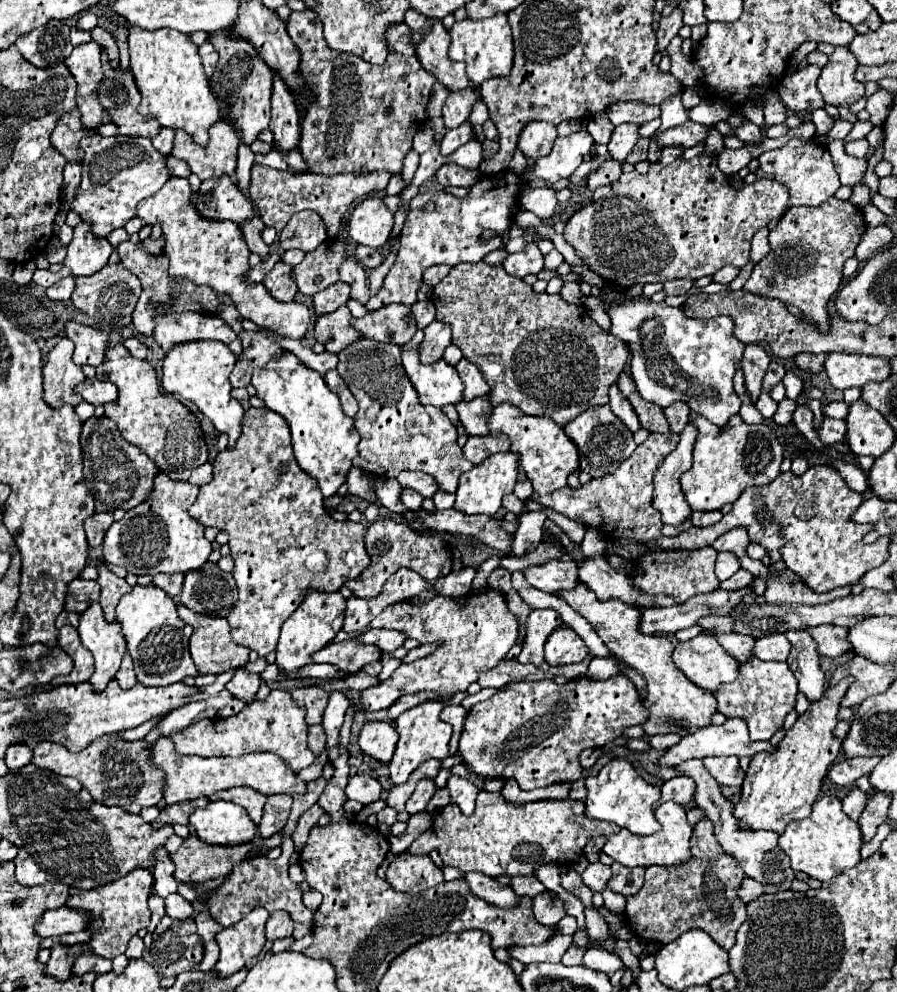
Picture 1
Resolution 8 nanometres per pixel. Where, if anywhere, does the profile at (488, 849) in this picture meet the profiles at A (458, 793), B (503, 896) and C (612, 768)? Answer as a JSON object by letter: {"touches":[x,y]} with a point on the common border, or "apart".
{"A":{"touches":[462,811]},"B":{"touches":[481,873]},"C":{"touches":[598,819]}}

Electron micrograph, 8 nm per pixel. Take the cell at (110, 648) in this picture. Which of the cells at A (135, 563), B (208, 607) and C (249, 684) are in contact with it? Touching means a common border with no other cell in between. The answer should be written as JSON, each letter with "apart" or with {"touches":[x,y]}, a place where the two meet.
{"A":"apart","B":"apart","C":"apart"}

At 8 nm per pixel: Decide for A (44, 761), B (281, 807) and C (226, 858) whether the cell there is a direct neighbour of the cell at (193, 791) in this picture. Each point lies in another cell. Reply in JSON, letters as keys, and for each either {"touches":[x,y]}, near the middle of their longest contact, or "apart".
{"A":{"touches":[161,768]},"B":{"touches":[279,793]},"C":"apart"}

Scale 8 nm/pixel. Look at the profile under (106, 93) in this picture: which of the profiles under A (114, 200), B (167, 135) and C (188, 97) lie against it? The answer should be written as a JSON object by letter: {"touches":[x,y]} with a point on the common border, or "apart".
{"A":{"touches":[134,137]},"B":{"touches":[156,134]},"C":{"touches":[140,101]}}

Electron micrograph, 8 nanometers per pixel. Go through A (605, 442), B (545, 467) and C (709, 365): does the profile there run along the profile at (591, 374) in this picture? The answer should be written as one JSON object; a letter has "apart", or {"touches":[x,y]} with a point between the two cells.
{"A":{"touches":[584,411]},"B":{"touches":[528,414]},"C":{"touches":[622,341]}}

